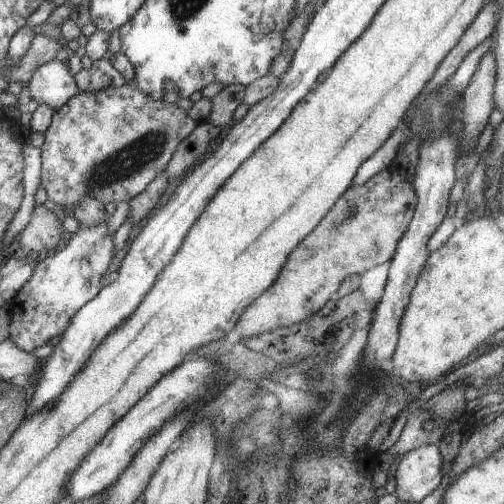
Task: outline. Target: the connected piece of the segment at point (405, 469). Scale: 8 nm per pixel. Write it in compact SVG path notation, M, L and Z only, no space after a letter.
M438 444L421 446L405 454L395 473L396 490L401 501L420 502L440 486L442 480L442 456Z

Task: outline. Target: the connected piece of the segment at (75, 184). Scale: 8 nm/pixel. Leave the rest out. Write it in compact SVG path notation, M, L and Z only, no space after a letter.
M132 85L110 87L102 89L101 91L96 91L95 93L79 92L76 96L68 99L68 102L62 108L54 111L50 126L44 133L45 140L41 146L41 186L44 187L44 190L47 192L48 202L62 206L66 216L73 214L73 210L81 203L83 198L88 197L89 195L104 202L104 204L108 202L122 202L123 200L124 202L129 202L130 199L133 199L137 194L140 194L152 180L167 168L168 161L171 160L171 156L175 153L180 142L182 142L188 134L192 134L192 130L198 125L199 123L189 115L189 112L178 107L176 103L168 103L167 101L164 101L164 99L156 100L149 94L138 90Z

